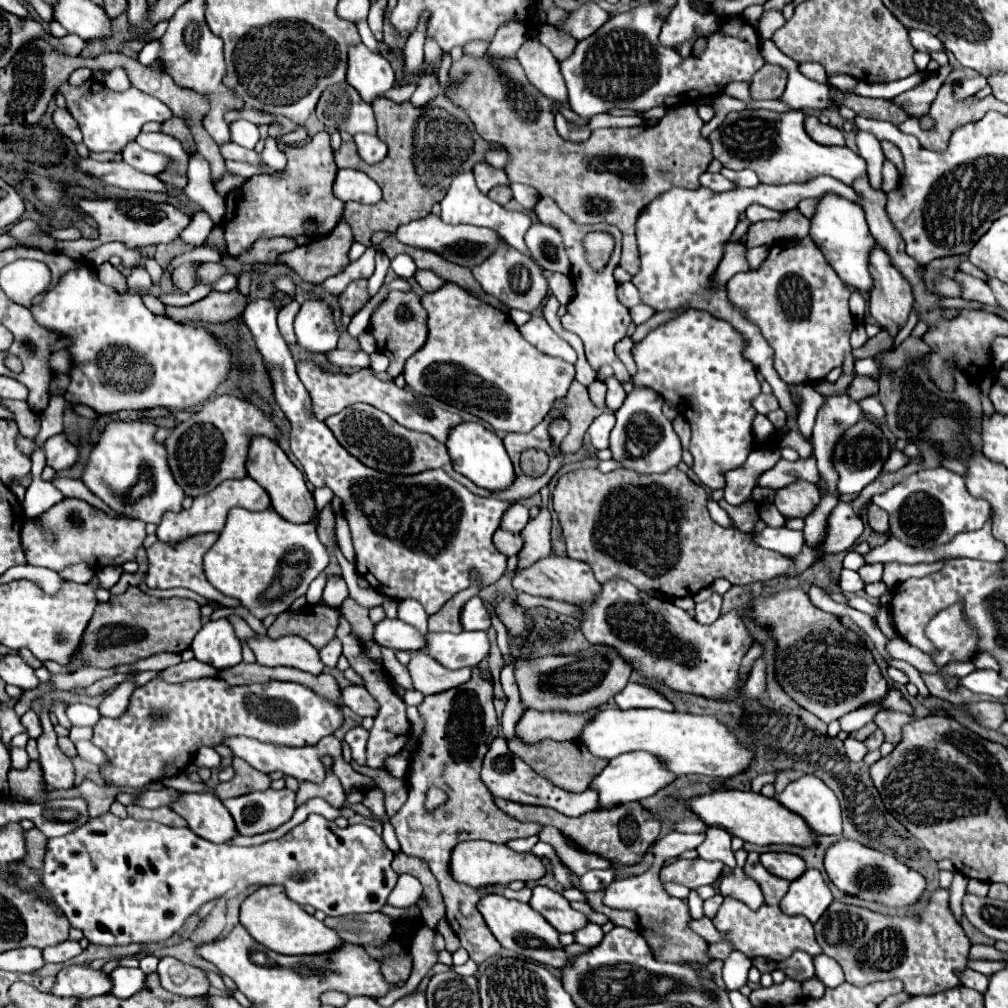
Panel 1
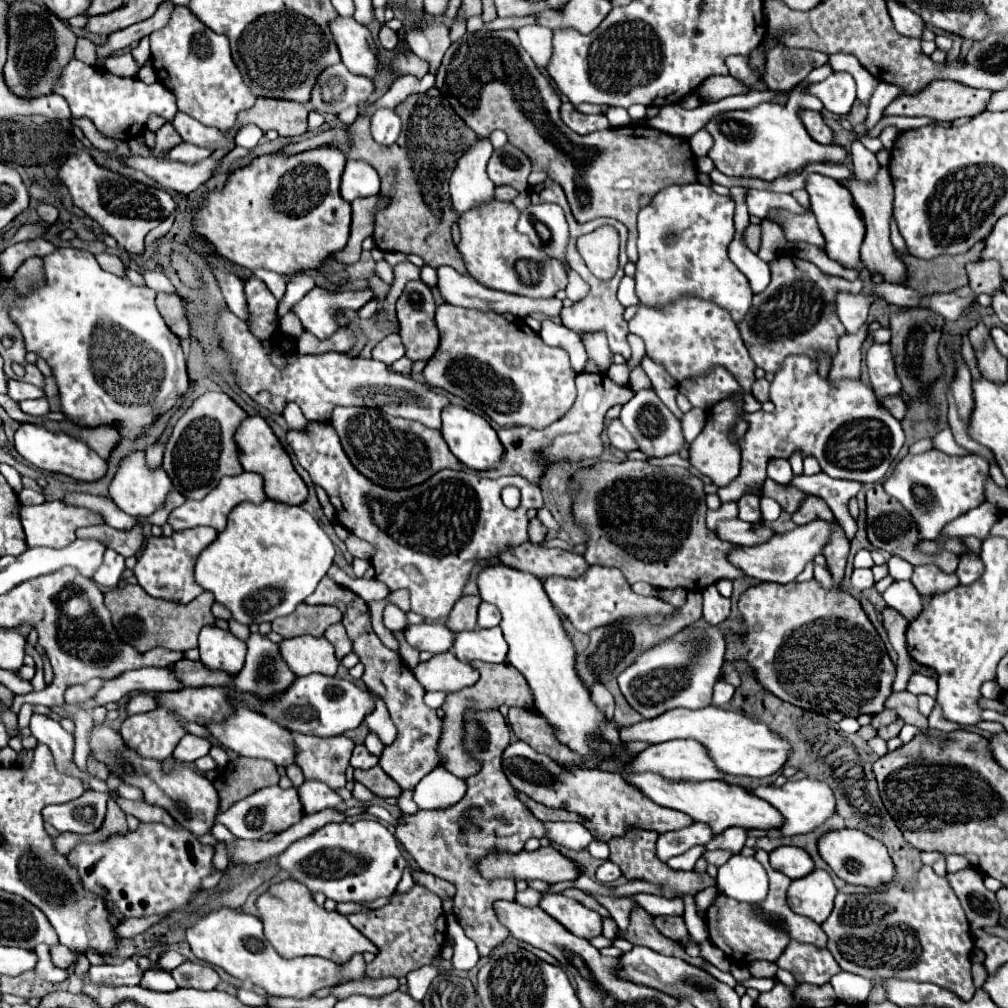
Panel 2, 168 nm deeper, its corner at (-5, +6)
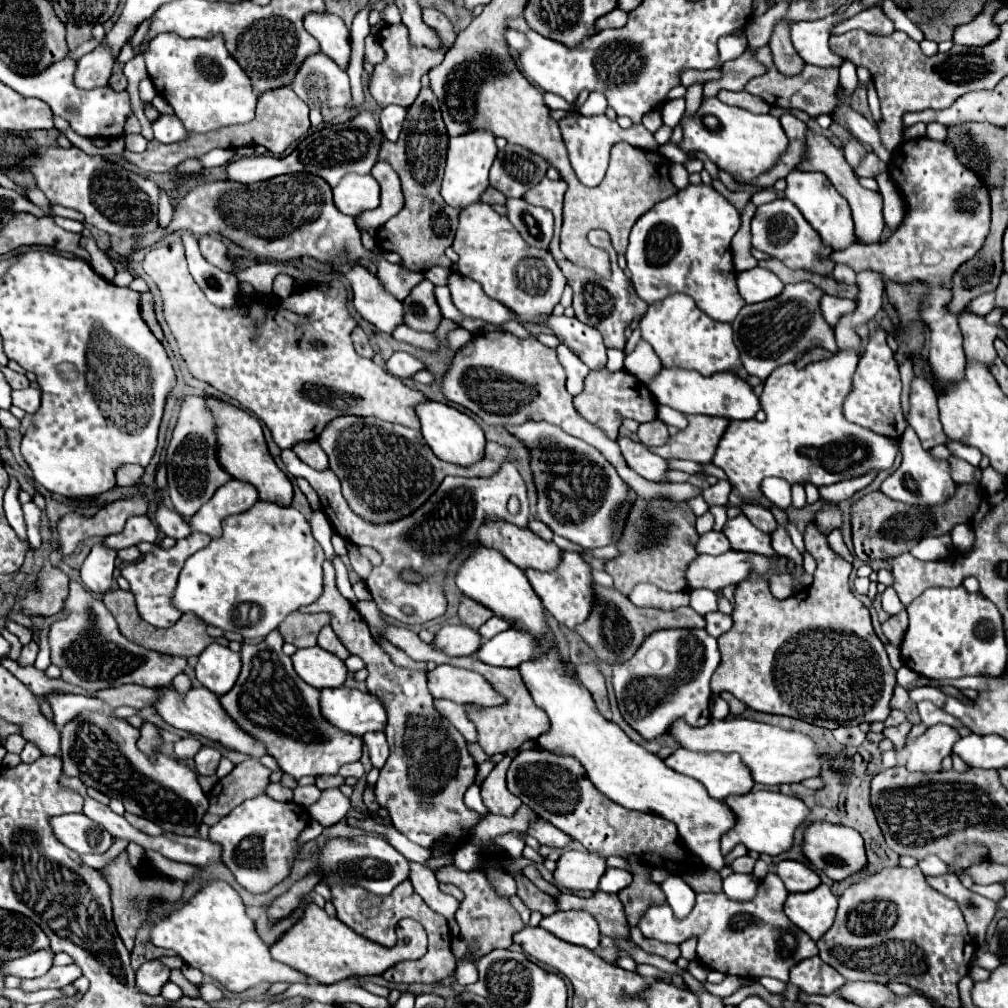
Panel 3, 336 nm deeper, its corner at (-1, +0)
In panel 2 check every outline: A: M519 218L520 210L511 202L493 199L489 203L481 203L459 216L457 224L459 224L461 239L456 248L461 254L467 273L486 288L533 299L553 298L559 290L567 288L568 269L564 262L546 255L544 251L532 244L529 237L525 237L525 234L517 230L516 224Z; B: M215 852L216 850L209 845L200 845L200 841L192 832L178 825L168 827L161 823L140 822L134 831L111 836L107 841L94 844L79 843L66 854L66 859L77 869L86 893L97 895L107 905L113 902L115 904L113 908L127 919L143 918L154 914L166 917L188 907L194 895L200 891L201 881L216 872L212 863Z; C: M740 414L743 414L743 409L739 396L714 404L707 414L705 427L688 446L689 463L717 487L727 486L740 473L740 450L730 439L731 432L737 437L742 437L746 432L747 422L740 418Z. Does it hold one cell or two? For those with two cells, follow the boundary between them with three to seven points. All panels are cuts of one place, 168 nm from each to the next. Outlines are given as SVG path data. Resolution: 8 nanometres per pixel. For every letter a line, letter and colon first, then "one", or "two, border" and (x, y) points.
A: one
B: one
C: one

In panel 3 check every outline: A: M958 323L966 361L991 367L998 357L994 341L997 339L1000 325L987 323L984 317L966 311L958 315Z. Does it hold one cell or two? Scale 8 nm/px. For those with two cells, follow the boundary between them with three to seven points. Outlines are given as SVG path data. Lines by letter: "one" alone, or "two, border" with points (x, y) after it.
A: one

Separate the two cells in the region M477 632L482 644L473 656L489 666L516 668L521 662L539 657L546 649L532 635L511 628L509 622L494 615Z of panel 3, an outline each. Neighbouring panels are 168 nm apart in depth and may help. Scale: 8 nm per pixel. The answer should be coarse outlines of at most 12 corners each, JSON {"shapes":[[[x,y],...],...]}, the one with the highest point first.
{"shapes":[[[492,615],[477,629],[487,641],[509,628],[509,622]],[[509,628],[473,654],[495,667],[516,668],[546,645]]]}

